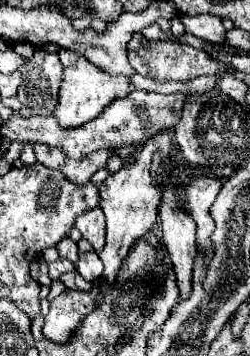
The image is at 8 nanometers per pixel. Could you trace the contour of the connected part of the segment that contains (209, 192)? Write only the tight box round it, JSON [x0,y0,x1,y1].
[181,177,221,259]

